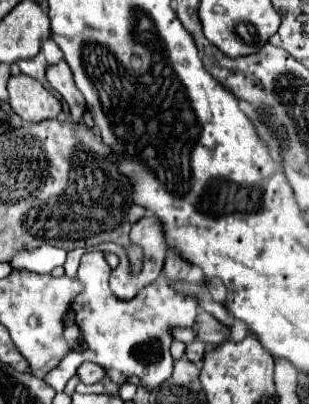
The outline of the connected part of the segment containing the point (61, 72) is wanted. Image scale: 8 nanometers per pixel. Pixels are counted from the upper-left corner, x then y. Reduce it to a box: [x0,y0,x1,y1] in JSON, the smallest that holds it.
[47,61,85,121]

